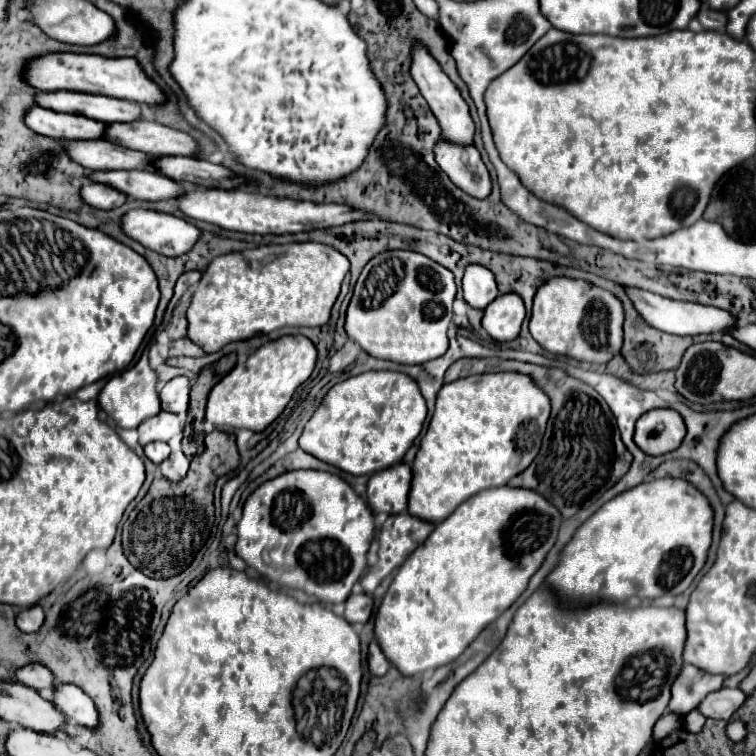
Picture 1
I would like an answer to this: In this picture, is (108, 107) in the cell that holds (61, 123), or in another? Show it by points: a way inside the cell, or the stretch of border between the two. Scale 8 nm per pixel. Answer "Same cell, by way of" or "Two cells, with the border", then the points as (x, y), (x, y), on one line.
Two cells, with the border (35, 105), (63, 113), (81, 114), (86, 116), (86, 118), (93, 118), (98, 120), (98, 122), (105, 122), (106, 124)

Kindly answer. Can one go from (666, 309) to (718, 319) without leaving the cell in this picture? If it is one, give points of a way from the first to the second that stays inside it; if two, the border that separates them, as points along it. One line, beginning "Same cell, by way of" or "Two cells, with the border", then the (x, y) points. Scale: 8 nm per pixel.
Same cell, by way of (692, 319)

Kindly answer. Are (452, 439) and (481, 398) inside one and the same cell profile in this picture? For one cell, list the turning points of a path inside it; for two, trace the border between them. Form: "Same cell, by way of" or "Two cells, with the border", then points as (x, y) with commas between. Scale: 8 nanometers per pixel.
Same cell, by way of (460, 419)

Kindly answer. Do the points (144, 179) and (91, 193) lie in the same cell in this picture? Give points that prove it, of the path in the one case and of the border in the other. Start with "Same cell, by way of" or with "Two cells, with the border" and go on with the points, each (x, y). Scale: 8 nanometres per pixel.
Two cells, with the border (86, 181), (111, 186), (112, 188), (114, 188), (114, 190), (118, 190), (118, 192), (126, 194), (128, 200)

